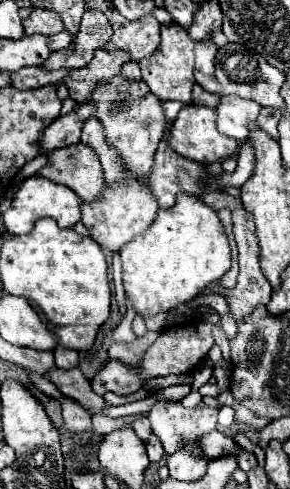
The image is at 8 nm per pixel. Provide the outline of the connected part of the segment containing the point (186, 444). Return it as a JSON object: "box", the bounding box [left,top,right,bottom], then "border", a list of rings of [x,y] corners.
{"box":[148,400,218,454],"border":[[[156,400],[148,412],[152,430],[162,440],[166,454],[180,448],[202,454],[196,438],[216,430],[216,416],[218,408],[184,408],[174,400]]]}

